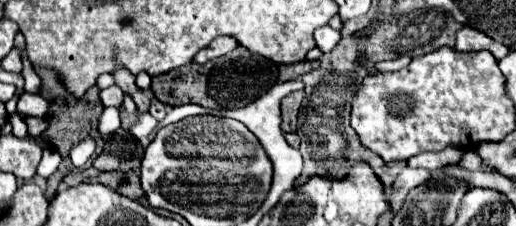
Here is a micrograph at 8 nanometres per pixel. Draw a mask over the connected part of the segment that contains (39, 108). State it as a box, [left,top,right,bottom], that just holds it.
[17,93,49,117]

